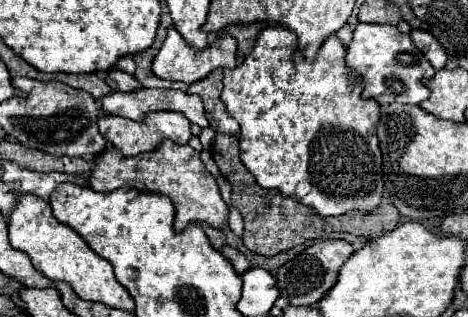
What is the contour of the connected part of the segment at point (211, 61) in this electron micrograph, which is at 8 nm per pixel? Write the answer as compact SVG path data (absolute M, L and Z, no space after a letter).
M170 27L168 29L168 37L160 49L160 53L156 55L154 63L152 63L152 71L156 77L160 79L168 79L168 81L184 81L184 83L194 83L204 79L212 69L218 67L234 67L236 65L236 39L232 35L218 35L218 39L214 43L210 43L206 49L202 51L194 51L184 39L182 35Z

